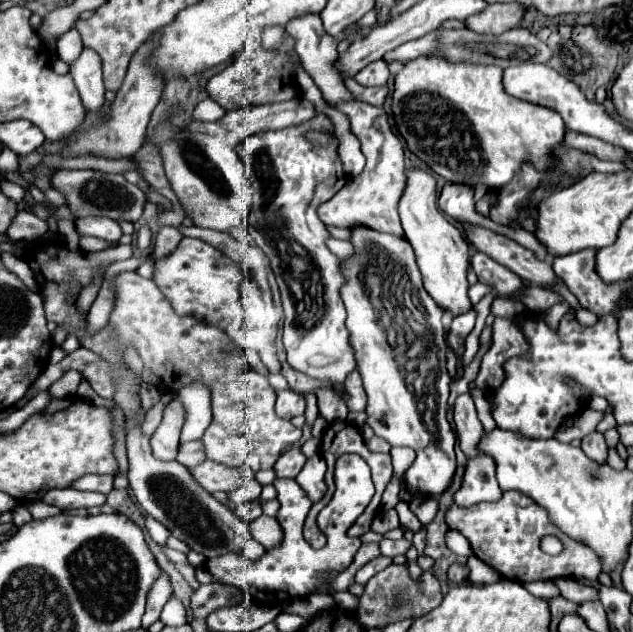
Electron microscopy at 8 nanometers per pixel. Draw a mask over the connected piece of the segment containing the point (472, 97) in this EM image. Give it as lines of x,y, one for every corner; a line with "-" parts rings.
420,55
412,61
404,61
394,75
392,93
392,117
398,133
406,139
408,149
422,159
434,173
452,183
478,185
484,183
490,189
500,189
512,175
520,171
522,161
536,165
544,171
552,167
550,149
564,141
562,117
546,107
520,101
508,95
502,87
504,69
498,65
478,63
452,63
442,55

